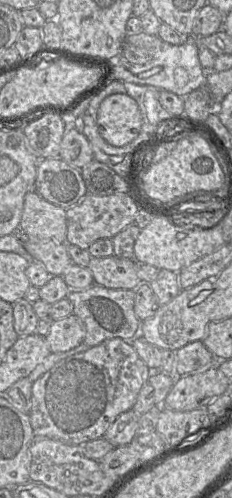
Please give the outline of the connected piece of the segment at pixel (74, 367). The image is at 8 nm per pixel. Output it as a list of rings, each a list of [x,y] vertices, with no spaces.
[[[111,338],[57,362],[32,383],[30,423],[35,436],[43,436],[68,445],[84,445],[101,438],[117,417],[133,408],[137,396],[152,370],[137,354],[131,341]]]

